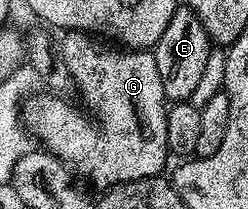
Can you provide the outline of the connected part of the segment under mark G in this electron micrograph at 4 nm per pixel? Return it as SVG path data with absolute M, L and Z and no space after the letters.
M87 33L76 34L74 39L75 43L67 43L64 47L62 44L61 59L70 71L77 91L79 87L80 97L87 102L87 107L95 118L95 124L91 124L89 116L82 115L75 107L70 107L66 103L66 98L56 97L51 93L39 96L36 94L30 100L32 103L28 102L25 107L25 127L32 140L42 150L66 163L80 180L88 179L93 186L99 187L98 189L162 176L163 166L166 165L167 159L169 160L165 141L165 121L169 102L162 92L161 78L157 73L157 64L152 52L147 49L120 49Z

